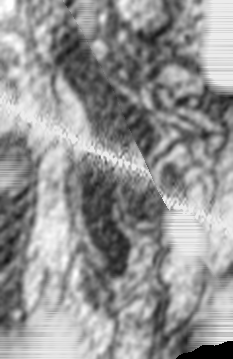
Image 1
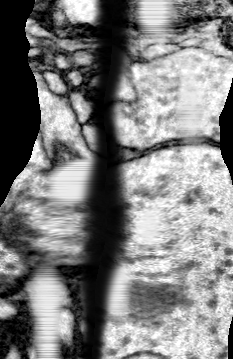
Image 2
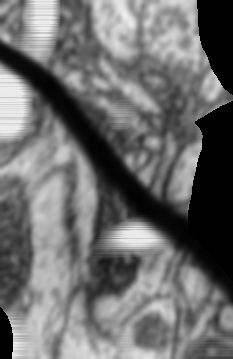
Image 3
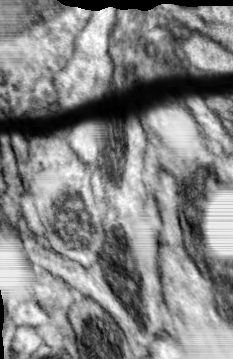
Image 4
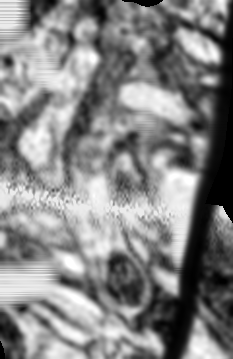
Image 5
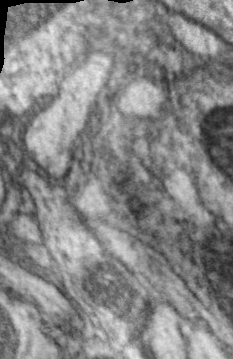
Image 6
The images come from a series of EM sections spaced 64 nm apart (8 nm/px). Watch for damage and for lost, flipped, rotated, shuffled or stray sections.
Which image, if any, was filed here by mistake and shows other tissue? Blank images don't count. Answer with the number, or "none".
2

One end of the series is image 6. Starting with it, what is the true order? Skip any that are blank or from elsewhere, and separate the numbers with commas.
6, 5, 4, 3, 1

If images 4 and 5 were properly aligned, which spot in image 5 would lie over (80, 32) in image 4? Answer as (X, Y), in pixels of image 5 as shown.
(70, 23)

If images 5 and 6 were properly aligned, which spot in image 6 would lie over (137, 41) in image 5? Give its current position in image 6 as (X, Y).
(145, 41)

